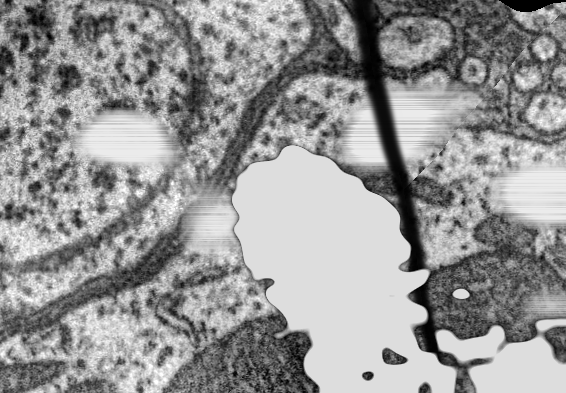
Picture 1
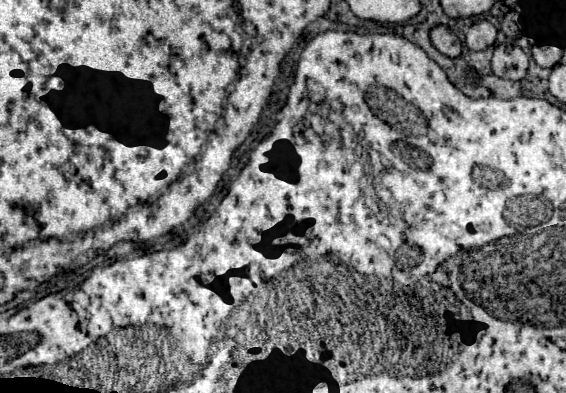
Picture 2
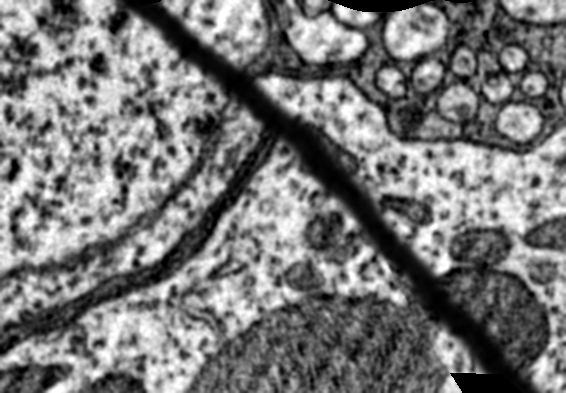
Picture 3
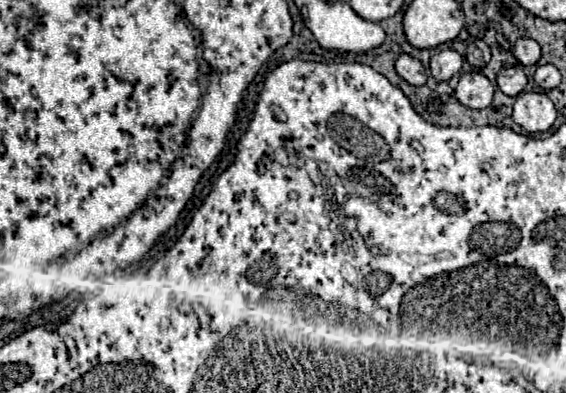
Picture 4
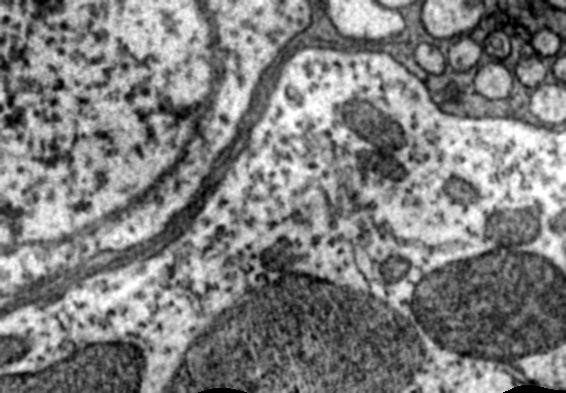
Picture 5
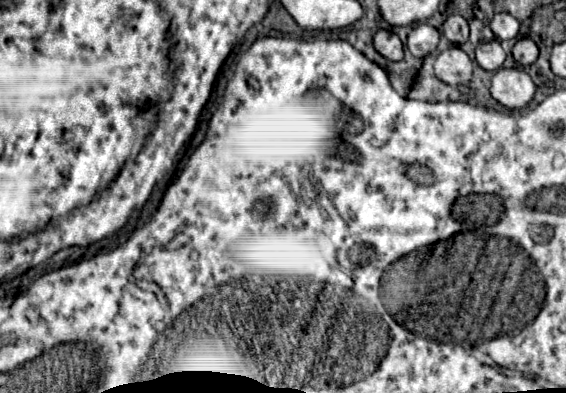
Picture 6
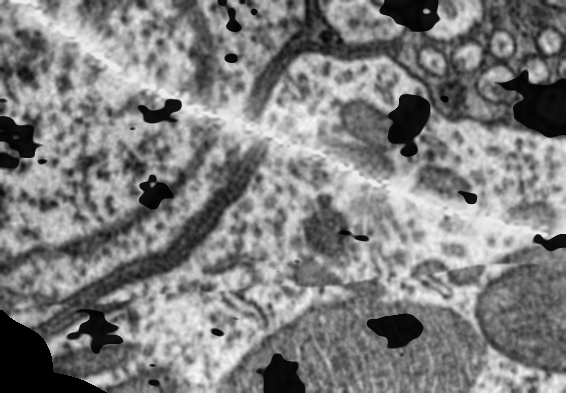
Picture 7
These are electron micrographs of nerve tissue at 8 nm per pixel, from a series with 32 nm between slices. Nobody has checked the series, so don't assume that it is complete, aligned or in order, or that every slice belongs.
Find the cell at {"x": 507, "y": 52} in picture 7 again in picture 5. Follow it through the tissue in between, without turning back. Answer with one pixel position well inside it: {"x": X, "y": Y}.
{"x": 498, "y": 46}

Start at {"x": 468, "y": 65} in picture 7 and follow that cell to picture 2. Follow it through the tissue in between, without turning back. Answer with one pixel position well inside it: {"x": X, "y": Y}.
{"x": 482, "y": 36}

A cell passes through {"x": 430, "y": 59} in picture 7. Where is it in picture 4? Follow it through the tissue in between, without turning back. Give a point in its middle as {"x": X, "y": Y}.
{"x": 409, "y": 68}

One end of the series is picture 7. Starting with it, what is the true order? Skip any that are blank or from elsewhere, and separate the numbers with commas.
7, 1, 3, 6, 5, 4, 2

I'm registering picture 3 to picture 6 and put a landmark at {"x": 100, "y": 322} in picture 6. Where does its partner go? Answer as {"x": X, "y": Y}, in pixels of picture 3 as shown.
{"x": 149, "y": 352}

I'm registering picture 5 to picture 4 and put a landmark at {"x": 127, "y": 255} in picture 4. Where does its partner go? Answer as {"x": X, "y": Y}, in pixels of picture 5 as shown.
{"x": 142, "y": 236}

